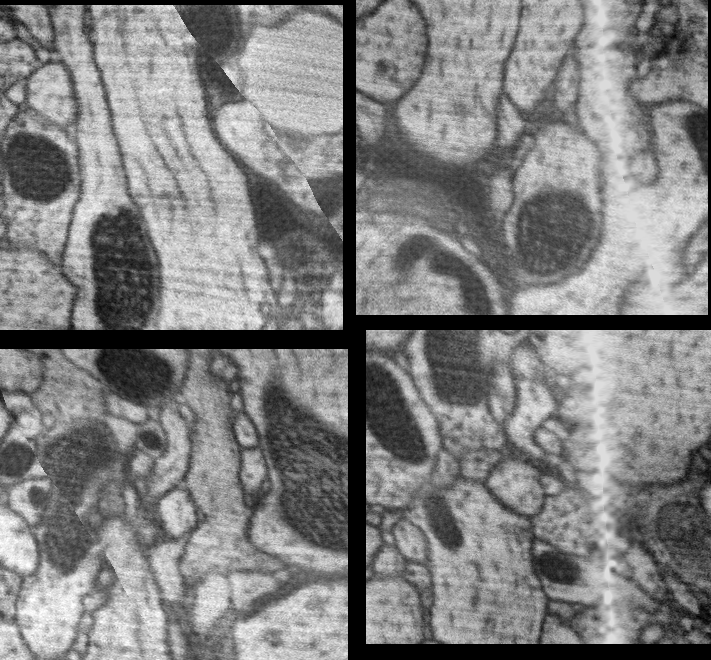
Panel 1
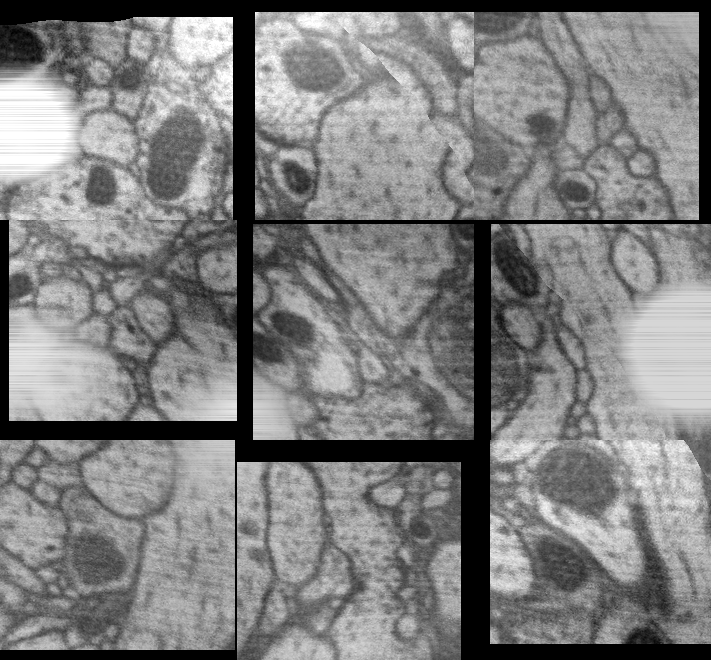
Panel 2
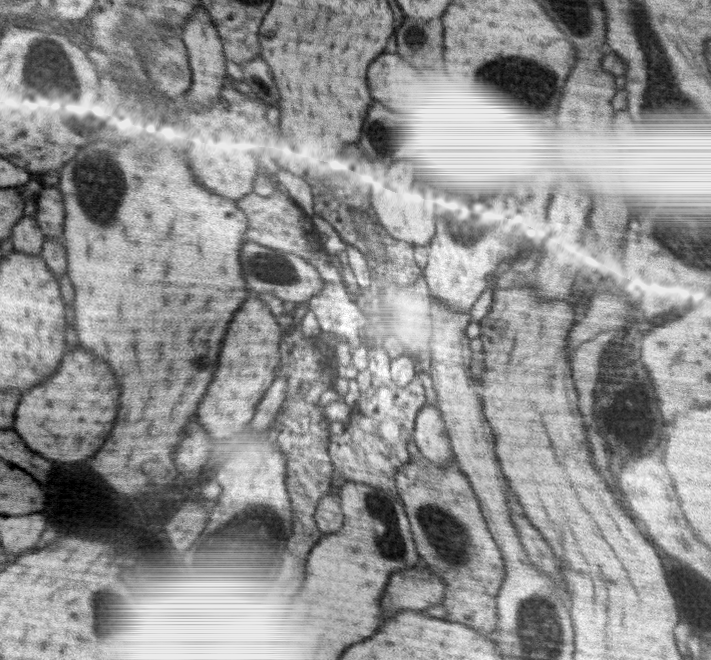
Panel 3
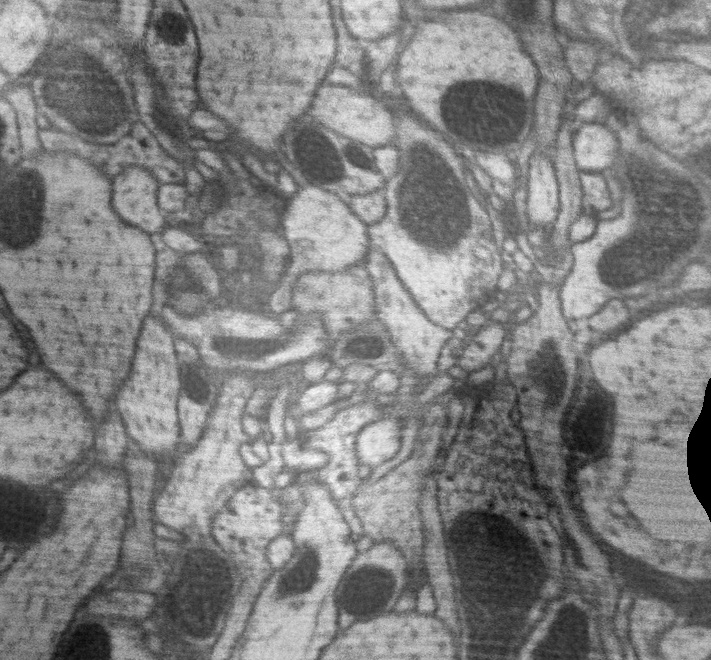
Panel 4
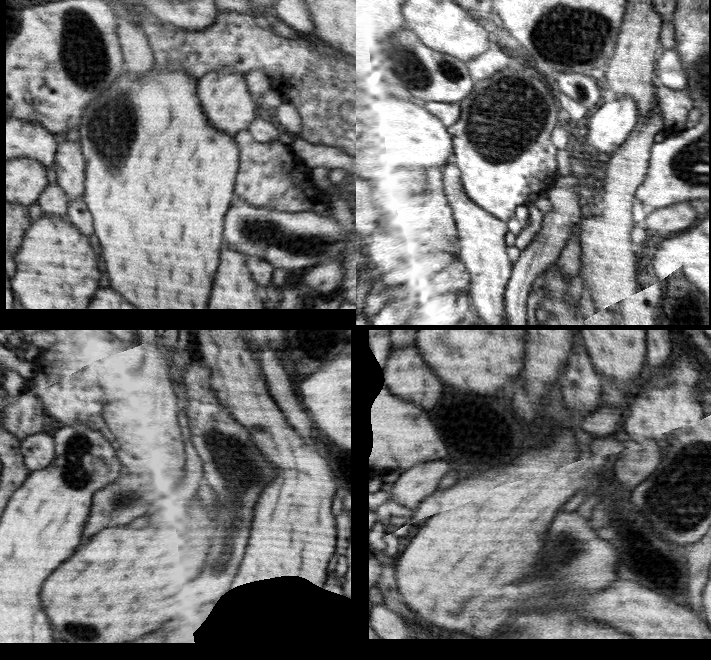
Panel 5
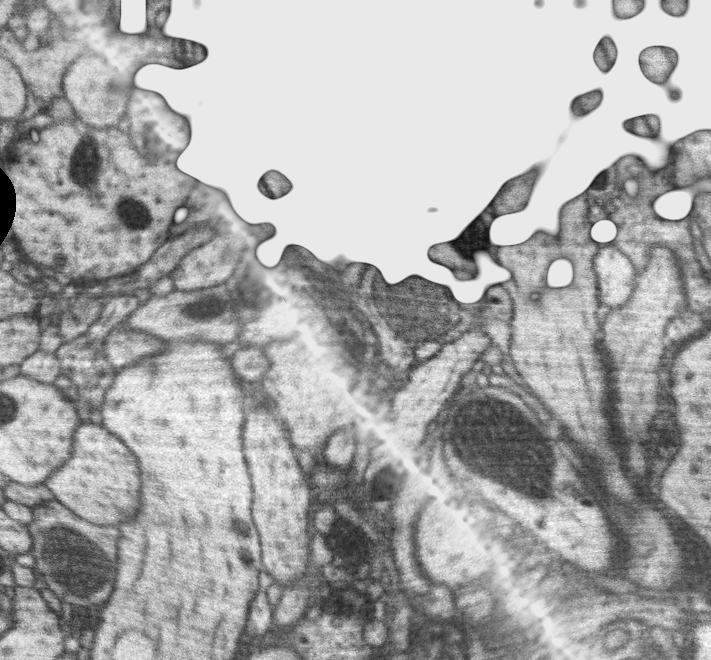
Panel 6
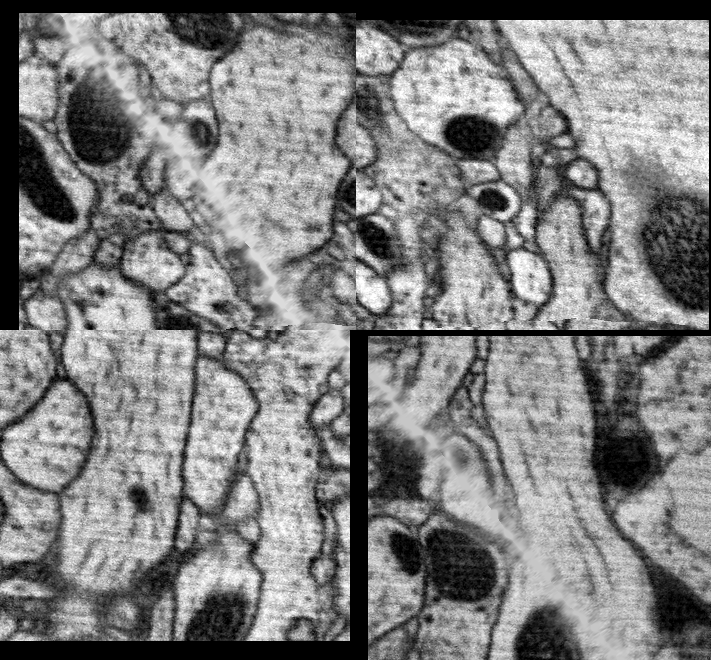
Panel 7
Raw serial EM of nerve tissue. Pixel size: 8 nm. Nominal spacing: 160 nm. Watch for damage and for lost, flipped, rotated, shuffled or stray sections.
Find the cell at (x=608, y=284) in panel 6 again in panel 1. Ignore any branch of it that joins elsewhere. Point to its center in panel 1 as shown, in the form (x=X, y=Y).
(x=178, y=509)

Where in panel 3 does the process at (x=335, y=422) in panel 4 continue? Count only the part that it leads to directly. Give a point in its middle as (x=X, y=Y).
(x=385, y=418)

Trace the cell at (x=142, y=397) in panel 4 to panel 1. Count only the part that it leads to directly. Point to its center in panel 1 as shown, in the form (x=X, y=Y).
(x=552, y=20)

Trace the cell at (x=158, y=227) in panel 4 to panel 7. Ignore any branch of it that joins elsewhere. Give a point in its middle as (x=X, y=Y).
(x=148, y=260)

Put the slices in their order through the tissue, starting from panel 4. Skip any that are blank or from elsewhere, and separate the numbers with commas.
4, 5, 3, 1, 7, 2, 6

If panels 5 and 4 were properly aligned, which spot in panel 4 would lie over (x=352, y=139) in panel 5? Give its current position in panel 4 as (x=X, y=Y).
(x=257, y=244)

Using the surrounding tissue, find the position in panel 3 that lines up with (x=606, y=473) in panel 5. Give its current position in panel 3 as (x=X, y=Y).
(x=164, y=525)

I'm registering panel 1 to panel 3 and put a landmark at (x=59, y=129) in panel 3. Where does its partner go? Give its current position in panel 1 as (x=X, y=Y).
(x=384, y=455)

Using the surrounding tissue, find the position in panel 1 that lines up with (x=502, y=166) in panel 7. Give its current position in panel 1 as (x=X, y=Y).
(x=164, y=414)

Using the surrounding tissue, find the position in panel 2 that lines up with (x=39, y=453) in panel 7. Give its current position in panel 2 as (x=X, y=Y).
(x=118, y=474)

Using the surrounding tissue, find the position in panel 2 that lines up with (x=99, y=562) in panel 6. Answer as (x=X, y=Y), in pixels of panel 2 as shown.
(x=119, y=564)

